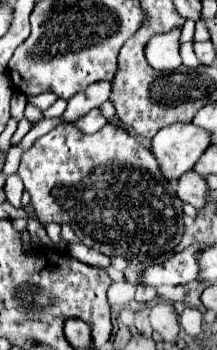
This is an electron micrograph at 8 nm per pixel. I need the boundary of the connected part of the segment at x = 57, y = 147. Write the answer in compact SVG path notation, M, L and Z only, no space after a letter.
M63 122L53 128L43 138L21 156L19 176L25 184L25 190L31 194L31 204L39 222L69 224L77 238L107 256L123 256L139 262L151 262L171 250L183 238L183 202L179 200L173 180L167 180L153 152L129 136L121 126L105 124L95 134L81 132L75 124Z

